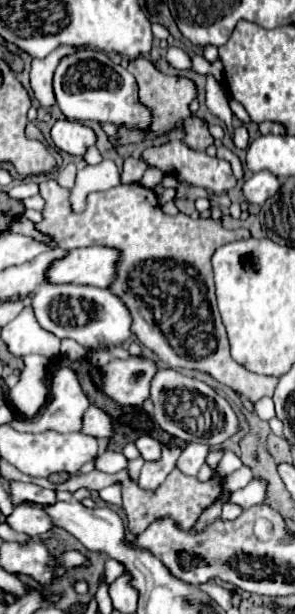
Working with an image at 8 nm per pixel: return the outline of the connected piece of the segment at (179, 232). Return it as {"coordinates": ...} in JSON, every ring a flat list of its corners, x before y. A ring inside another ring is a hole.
{"coordinates":[[55,179,39,183,39,195,43,197,45,207,41,211,43,219,35,223,35,229,51,237,57,247,69,251,75,247,103,245,121,253,117,275,109,289,129,309,133,317,131,333,141,345,153,351,171,369,205,371,223,385,247,397,251,403,257,403,261,397,273,397,277,387,275,377,251,373,233,361,215,301,211,255,225,243,249,239,251,233,247,229,231,231,221,227,221,223,215,219,193,219,183,213,175,217,165,215,159,207,157,195,137,183,91,193,83,213,73,213,69,209,69,191,59,187],[175,271,189,271,189,277,183,279,183,275,179,277],[159,279,167,279,165,289,159,289],[201,281,205,287,203,291,199,289],[201,337,205,337,205,341,201,341]]}

